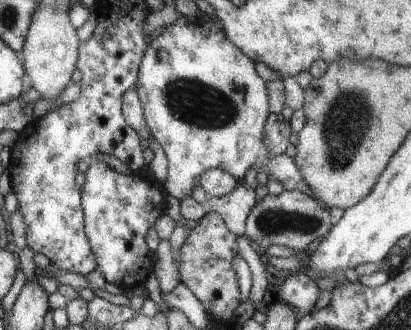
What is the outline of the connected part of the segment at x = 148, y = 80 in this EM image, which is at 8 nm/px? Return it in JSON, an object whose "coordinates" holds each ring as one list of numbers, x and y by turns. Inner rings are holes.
{"coordinates":[[183,16,153,35,138,67,135,89,148,130,163,147,167,157,168,176,163,184,167,195,173,195,179,200,191,195,192,189,198,185,200,173,206,169,223,169,239,181,243,180,251,167,255,167,257,172,263,168,268,176,277,178,285,190,297,190,316,199,294,159,285,153,269,155,262,140,265,122,271,114,266,83,258,77,256,63,235,47,214,22,203,21,195,16],[159,51,169,55,167,61,159,59]]}

